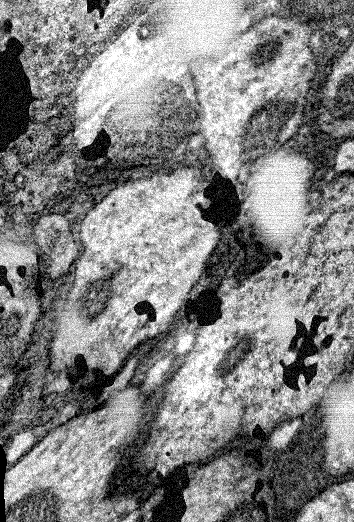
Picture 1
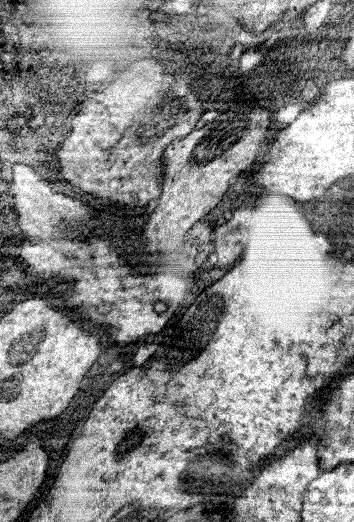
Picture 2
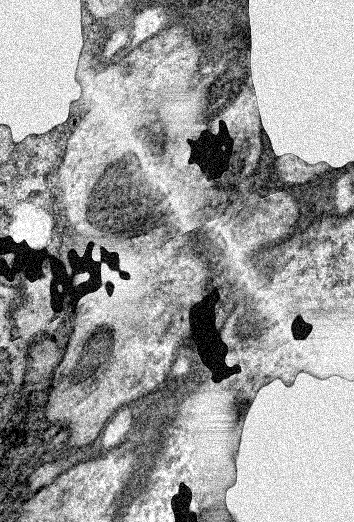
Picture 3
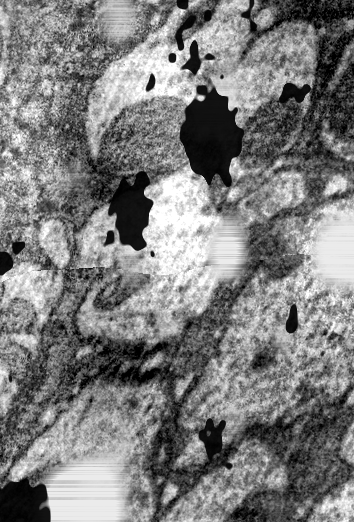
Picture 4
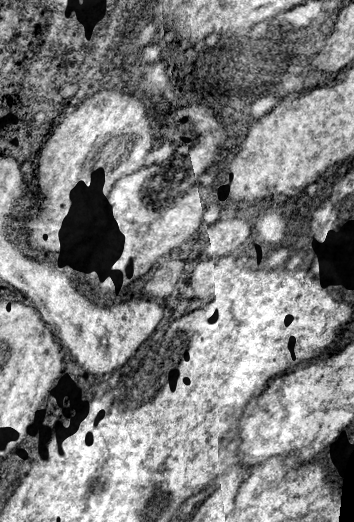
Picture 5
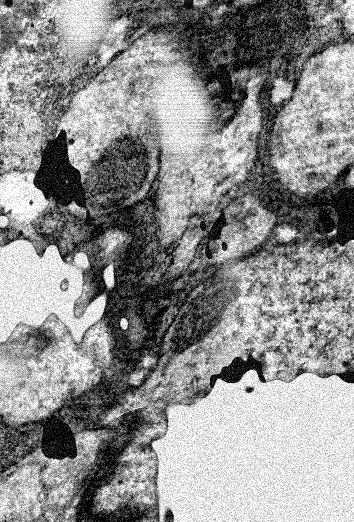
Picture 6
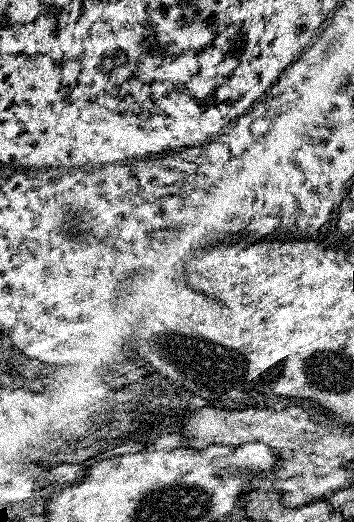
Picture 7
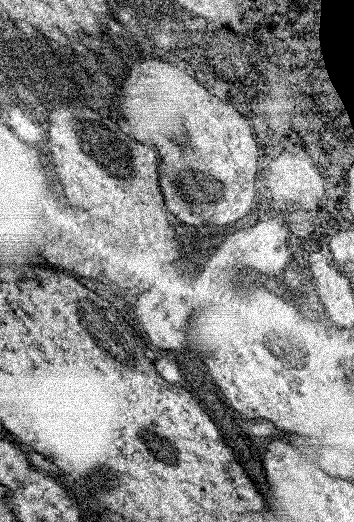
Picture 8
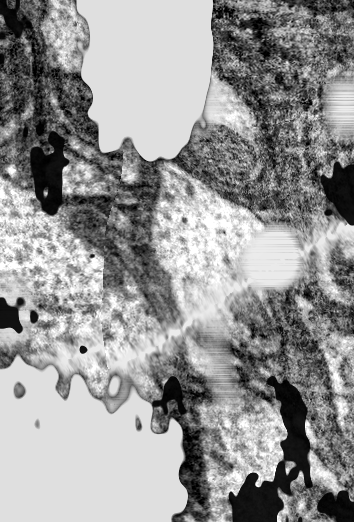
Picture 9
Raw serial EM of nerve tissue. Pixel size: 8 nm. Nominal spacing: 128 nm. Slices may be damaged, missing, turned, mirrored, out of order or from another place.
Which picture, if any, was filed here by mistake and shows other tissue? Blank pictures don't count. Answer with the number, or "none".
7

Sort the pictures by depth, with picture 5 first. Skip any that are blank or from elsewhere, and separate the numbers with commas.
5, 2, 8, 6, 3, 1, 4, 9

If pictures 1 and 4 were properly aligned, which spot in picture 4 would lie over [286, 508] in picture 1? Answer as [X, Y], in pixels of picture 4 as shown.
[284, 514]

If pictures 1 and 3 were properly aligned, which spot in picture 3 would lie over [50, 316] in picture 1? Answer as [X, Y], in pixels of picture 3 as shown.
[64, 343]

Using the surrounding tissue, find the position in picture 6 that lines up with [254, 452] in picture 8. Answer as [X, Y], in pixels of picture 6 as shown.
[96, 442]

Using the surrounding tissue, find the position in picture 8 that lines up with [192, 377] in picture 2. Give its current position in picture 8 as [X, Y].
[126, 395]

